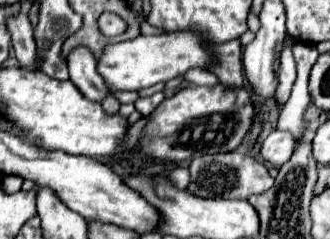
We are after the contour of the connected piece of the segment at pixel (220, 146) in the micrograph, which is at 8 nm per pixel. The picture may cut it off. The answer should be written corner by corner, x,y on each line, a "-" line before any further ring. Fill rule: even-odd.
189,86
165,98
155,108
141,136
141,150
147,156
173,162
185,162
215,152
231,152
239,148
245,134
249,134
253,118
255,108
247,86

